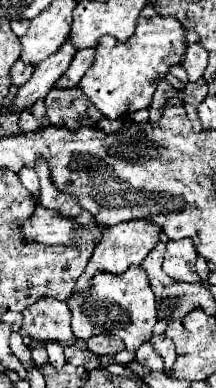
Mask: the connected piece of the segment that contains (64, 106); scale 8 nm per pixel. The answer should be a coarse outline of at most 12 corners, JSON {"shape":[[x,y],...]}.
{"shape":[[78,87],[50,89],[50,123],[70,131],[96,127],[102,117]]}

